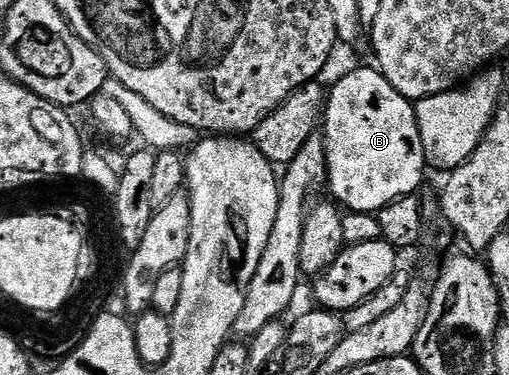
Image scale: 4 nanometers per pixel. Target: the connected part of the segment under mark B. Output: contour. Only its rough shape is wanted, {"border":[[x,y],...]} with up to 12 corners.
{"border":[[376,68],[328,90],[327,189],[375,215],[418,192],[414,102]]}

